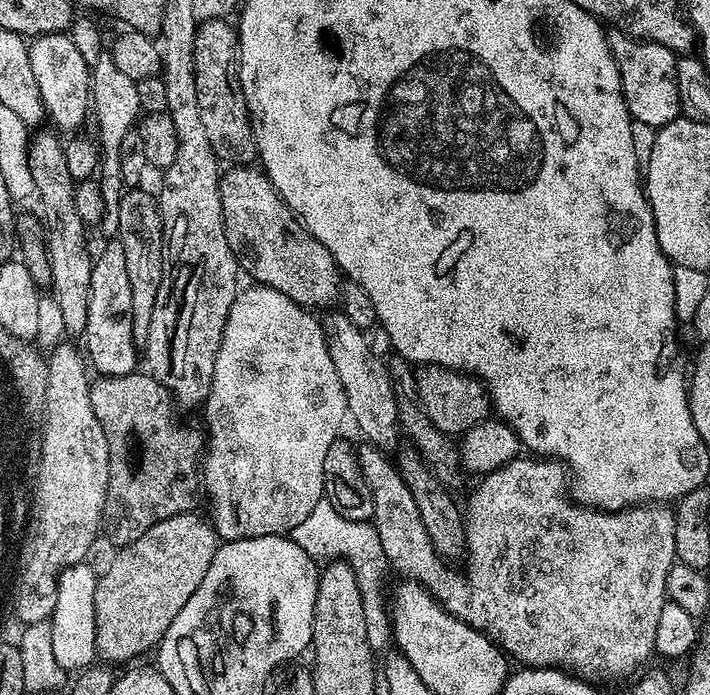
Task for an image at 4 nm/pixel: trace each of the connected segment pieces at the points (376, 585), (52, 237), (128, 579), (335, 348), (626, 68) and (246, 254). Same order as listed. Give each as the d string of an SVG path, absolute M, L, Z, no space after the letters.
M324 497L314 506L305 521L300 522L298 526L292 528L290 535L292 540L298 542L306 550L308 556L317 562L330 562L334 559L344 559L348 562L351 569L355 572L355 577L358 578L359 592L362 594L367 640L370 642L370 646L374 652L380 652L380 650L384 649L387 642L389 644L392 638L391 619L386 603L386 592L384 596L384 578L386 576L386 570L388 571L388 563L385 558L385 552L382 550L381 540L378 538L375 525L369 521L360 523L342 518L341 515L337 514L337 508L329 502L327 497Z
M55 131L40 132L31 137L28 146L28 161L30 172L34 178L36 196L40 200L40 208L44 211L46 232L46 247L48 261L52 270L50 281L59 308L59 319L64 324L65 333L72 338L83 337L88 314L88 299L90 298L90 276L92 274L93 257L88 256L88 248L84 245L86 225L82 214L78 214L76 205L77 181L73 180L70 170L66 170L66 154L64 140Z
M193 510L174 514L174 518L166 518L142 538L123 545L120 552L108 564L105 572L99 573L94 590L94 616L96 618L96 655L109 665L124 664L143 652L151 653L159 645L166 634L170 622L178 618L178 610L190 602L190 594L202 586L202 578L206 578L206 570L210 570L210 562L214 562L214 554L218 547L216 529L207 519Z
M332 311L322 320L324 337L328 340L334 370L338 370L338 382L342 382L342 390L346 394L348 416L351 423L353 420L360 427L367 443L375 444L381 450L389 450L396 444L396 432L398 436L398 406L394 406L394 386L391 385L388 365L383 359L379 360L375 350L368 345L364 337L367 336L365 329L354 326L344 311Z
M619 30L608 32L608 45L620 71L620 86L632 119L654 129L674 122L681 115L676 73L677 53L649 40L635 40Z
M232 166L232 167L229 167L229 169L230 169L229 172L227 169L227 171L225 171L223 173L223 175L221 175L221 177L220 177L220 197L222 198L222 210L224 211L224 229L226 230L226 238L230 242L230 246L232 247L233 252L235 252L237 257L239 257L239 259L241 261L243 261L243 264L242 264L243 271L245 268L245 270L248 271L249 274L253 276L251 279L253 281L255 281L255 283L265 284L266 286L270 286L274 290L278 290L282 294L286 294L286 298L290 298L293 302L295 302L295 304L300 304L301 306L303 306L303 308L306 308L309 310L317 310L316 308L324 308L325 307L324 309L327 309L329 306L332 306L332 305L327 306L327 304L332 304L335 302L335 300L337 303L338 297L341 295L341 292L342 292L342 273L341 273L340 269L337 268L336 263L334 262L334 258L330 254L330 250L326 250L326 246L322 246L322 242L318 242L316 239L314 239L314 237L312 237L310 235L310 233L308 231L305 230L303 224L301 224L300 221L296 219L295 214L292 213L292 211L288 208L288 205L285 204L284 199L281 198L280 195L278 194L278 190L274 190L274 186L271 184L270 181L268 181L267 175L265 175L265 173L263 171L261 171L261 169L259 167L256 167L256 166Z

